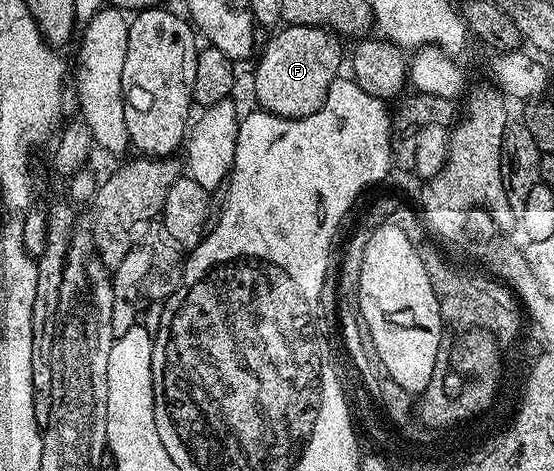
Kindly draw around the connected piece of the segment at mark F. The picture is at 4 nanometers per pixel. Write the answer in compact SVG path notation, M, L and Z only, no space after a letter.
M287 25L283 30L272 39L267 45L267 50L263 53L263 58L259 61L259 66L255 69L255 97L259 100L258 108L268 113L276 113L279 117L304 117L305 115L313 115L316 111L327 102L327 92L329 87L340 76L339 64L344 64L345 53L343 57L343 49L339 46L340 38L334 32L328 31L326 28L317 25Z

